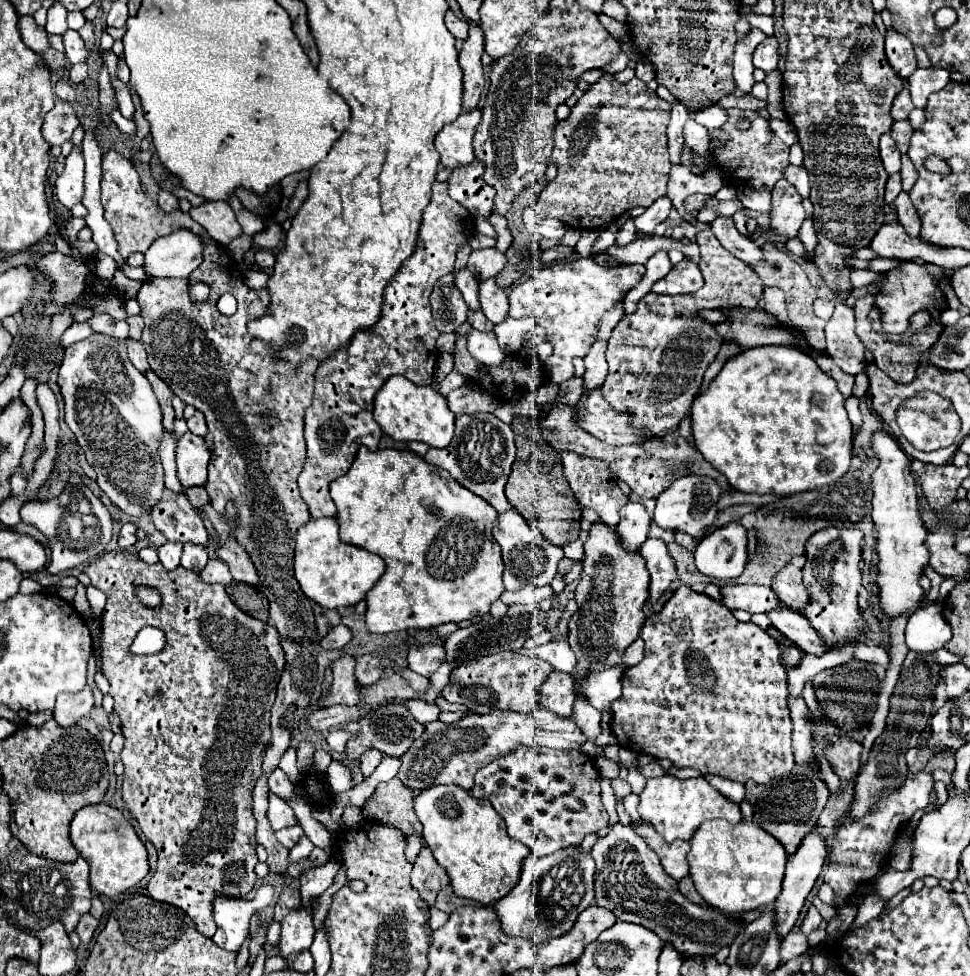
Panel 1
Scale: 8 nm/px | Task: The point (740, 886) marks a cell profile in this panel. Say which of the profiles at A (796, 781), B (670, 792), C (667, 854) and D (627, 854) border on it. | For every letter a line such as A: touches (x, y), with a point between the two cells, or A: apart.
A: touches (771, 835)
B: touches (713, 819)
C: touches (687, 858)
D: touches (722, 911)

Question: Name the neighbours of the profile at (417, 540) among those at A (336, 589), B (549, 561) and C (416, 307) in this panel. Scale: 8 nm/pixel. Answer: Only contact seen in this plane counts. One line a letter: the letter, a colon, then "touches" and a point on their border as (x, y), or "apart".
A: touches (366, 551)
B: touches (499, 550)
C: touches (345, 473)

